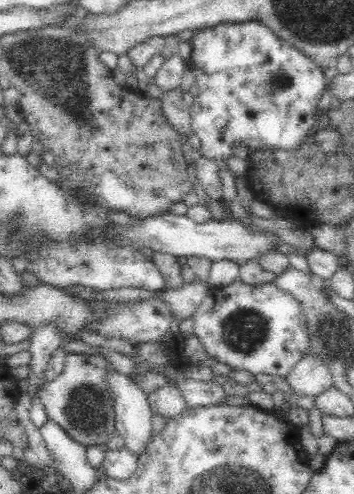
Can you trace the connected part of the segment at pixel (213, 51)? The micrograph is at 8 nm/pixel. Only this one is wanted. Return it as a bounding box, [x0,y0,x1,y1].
[189,20,326,163]

